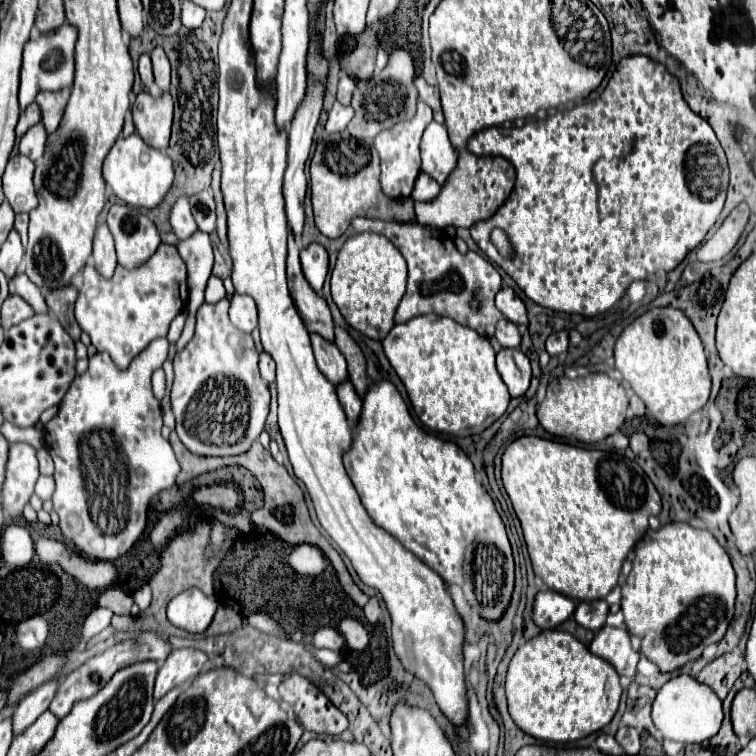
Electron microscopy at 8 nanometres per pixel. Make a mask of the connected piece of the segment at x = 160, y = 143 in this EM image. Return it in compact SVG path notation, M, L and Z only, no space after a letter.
M140 92L136 96L136 102L132 106L134 126L148 146L156 150L166 150L172 128L172 110L174 102L168 92L158 98L150 96L148 92Z

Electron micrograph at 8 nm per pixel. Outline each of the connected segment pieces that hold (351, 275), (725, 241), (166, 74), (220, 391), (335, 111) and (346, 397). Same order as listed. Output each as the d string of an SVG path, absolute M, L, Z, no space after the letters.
M354 234L338 252L332 270L332 298L344 320L368 338L384 340L394 326L394 312L406 292L408 270L400 250L382 234Z
M738 204L730 216L722 222L722 226L714 232L714 236L710 240L706 240L696 256L700 262L716 262L716 260L722 260L726 254L730 254L730 250L736 246L736 242L740 240L744 228L746 228L746 222L748 222L748 204Z
M158 46L152 50L152 66L154 66L154 78L156 78L156 84L166 92L168 86L170 86L170 62L164 54L164 50Z
M222 298L216 304L204 302L198 308L198 312L196 312L196 332L194 332L194 338L186 344L186 348L182 352L178 352L174 356L174 374L176 374L176 378L174 378L174 386L172 386L172 410L174 410L174 416L176 416L176 434L182 440L182 444L186 444L186 448L190 452L200 454L200 456L232 456L232 454L244 454L244 452L248 452L250 446L252 446L252 442L262 434L266 418L268 418L268 412L270 412L270 390L268 390L268 384L262 380L262 376L258 372L258 350L254 346L252 336L244 334L242 330L238 330L230 322L230 318L228 318L228 306L230 306L228 298Z
M336 102L334 108L330 110L330 116L326 122L326 132L344 132L352 118L354 118L354 110L350 106L342 106L340 102Z
M350 382L348 384L340 384L340 388L336 388L336 392L338 392L340 404L342 404L342 408L344 408L346 416L348 416L348 422L352 426L356 426L356 422L360 418L360 412L362 412L362 400L360 400L360 396L352 390Z

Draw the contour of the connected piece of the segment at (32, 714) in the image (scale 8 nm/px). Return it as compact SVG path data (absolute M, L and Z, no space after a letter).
M48 680L18 702L14 716L12 716L14 728L16 728L14 734L24 732L24 728L28 728L44 710L48 710L48 706L56 694L56 688L58 688L58 680Z

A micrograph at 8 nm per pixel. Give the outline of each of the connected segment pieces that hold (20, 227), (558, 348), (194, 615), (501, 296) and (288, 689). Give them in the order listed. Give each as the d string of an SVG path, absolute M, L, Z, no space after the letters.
M16 214L14 228L20 232L22 244L26 244L26 240L28 240L28 214Z
M558 332L558 334L550 334L546 340L546 352L550 356L560 356L568 350L568 332Z
M192 588L178 594L168 604L168 620L188 632L204 632L214 618L218 602L214 596L204 596Z
M502 288L496 294L496 306L498 310L514 324L526 324L528 326L528 318L526 318L526 306L524 302L514 294L512 288Z
M294 672L278 686L278 690L280 698L298 714L304 730L336 736L348 728L346 716L336 706L328 704L328 698L316 690L308 678Z

